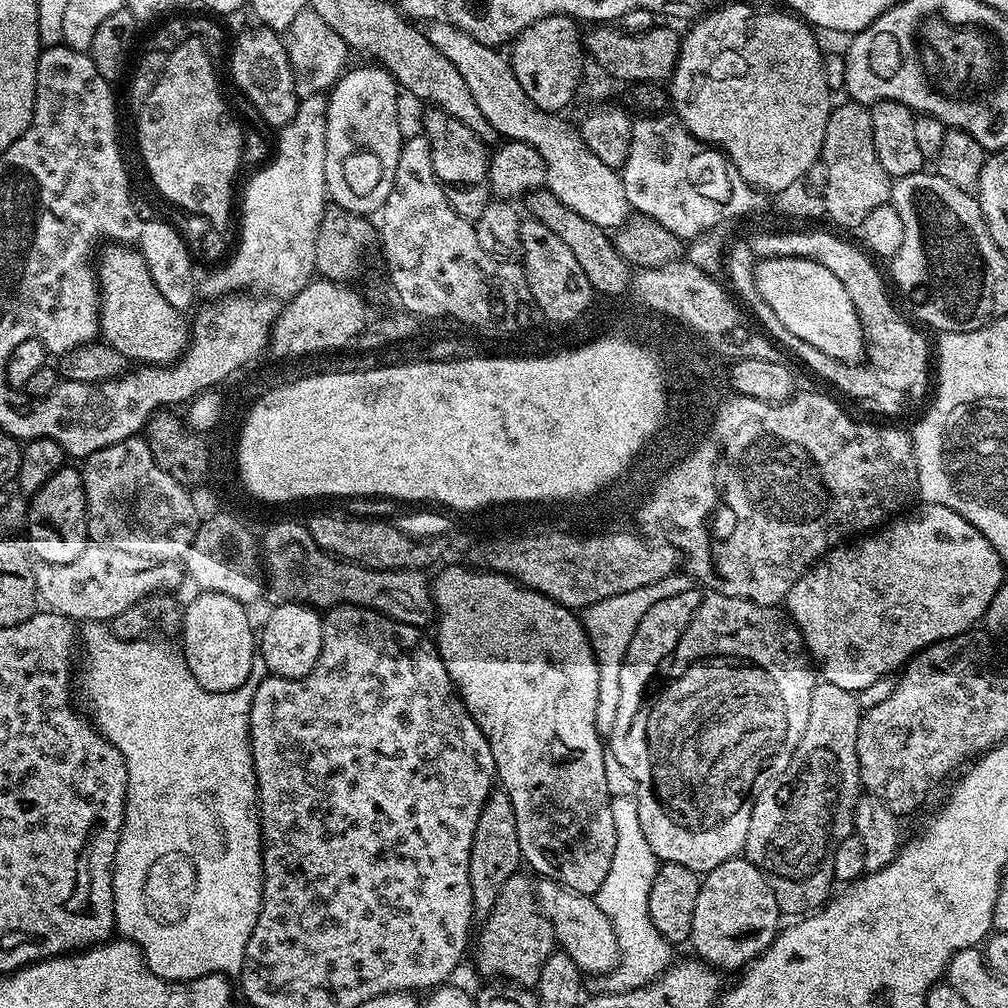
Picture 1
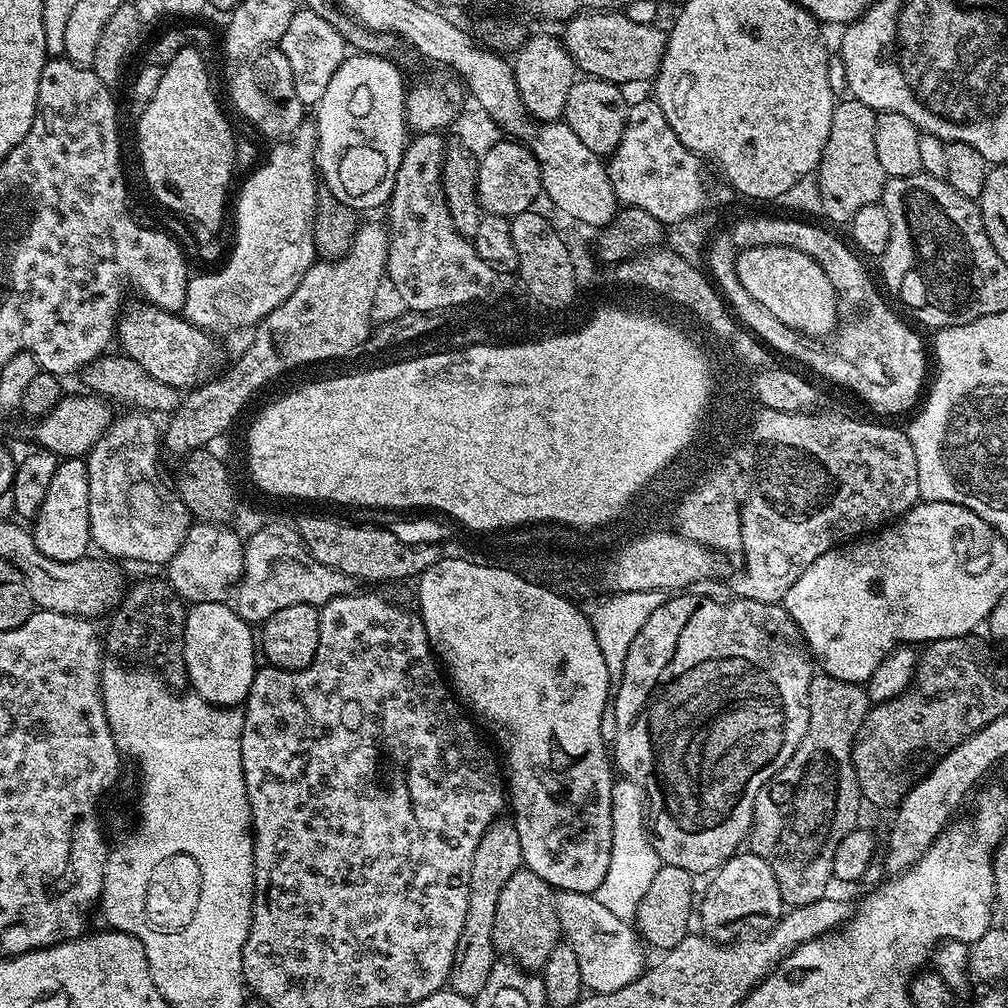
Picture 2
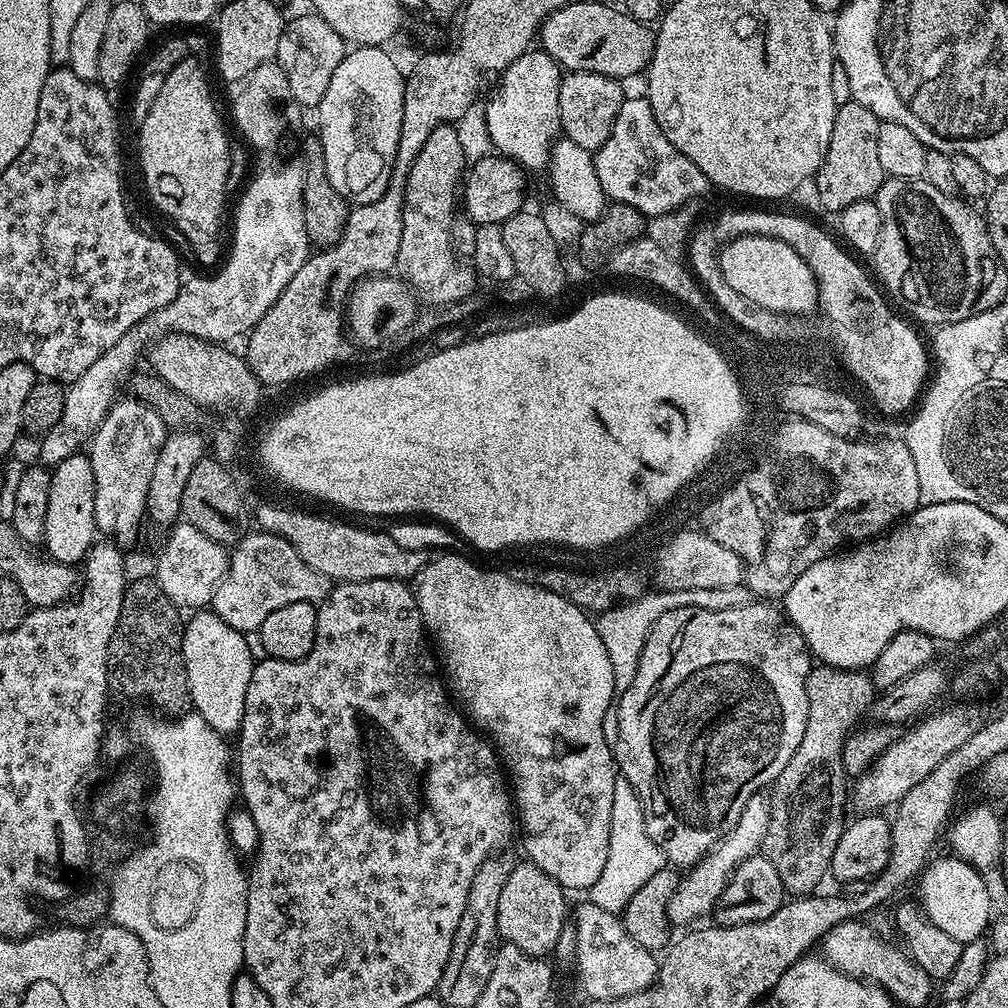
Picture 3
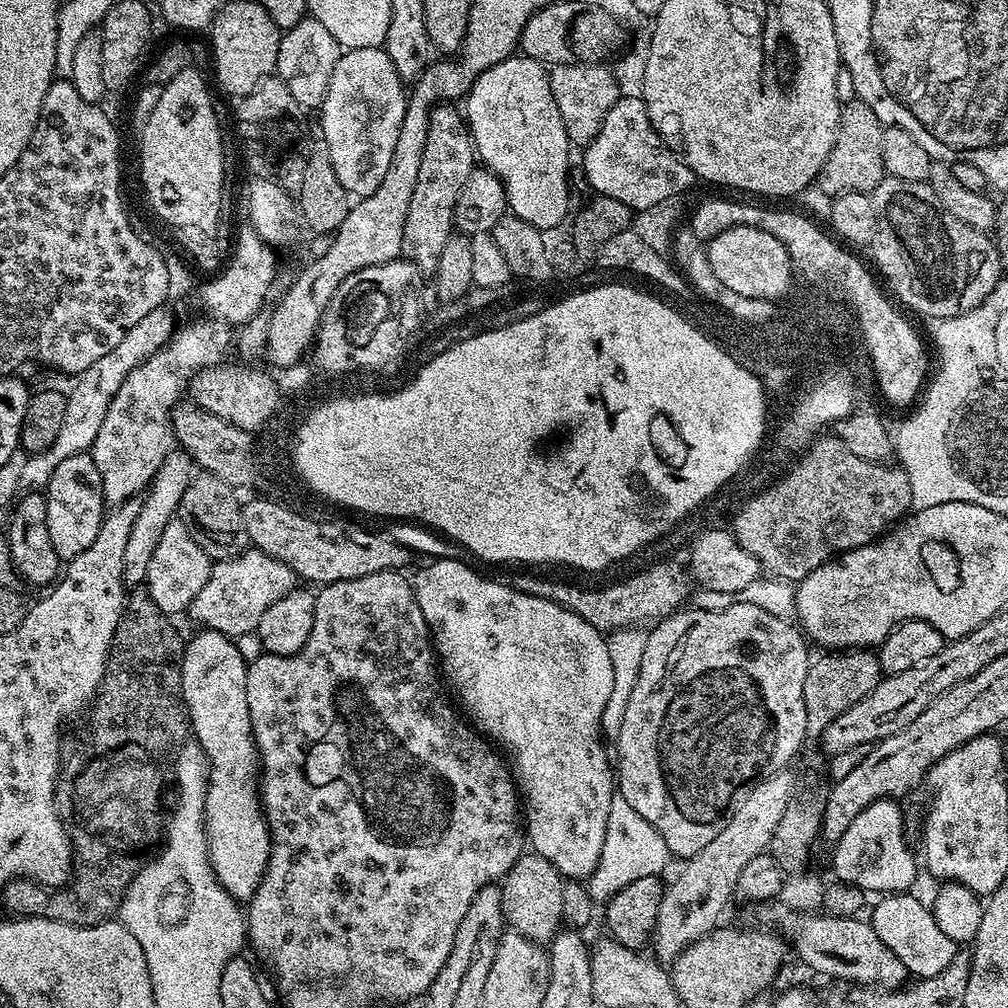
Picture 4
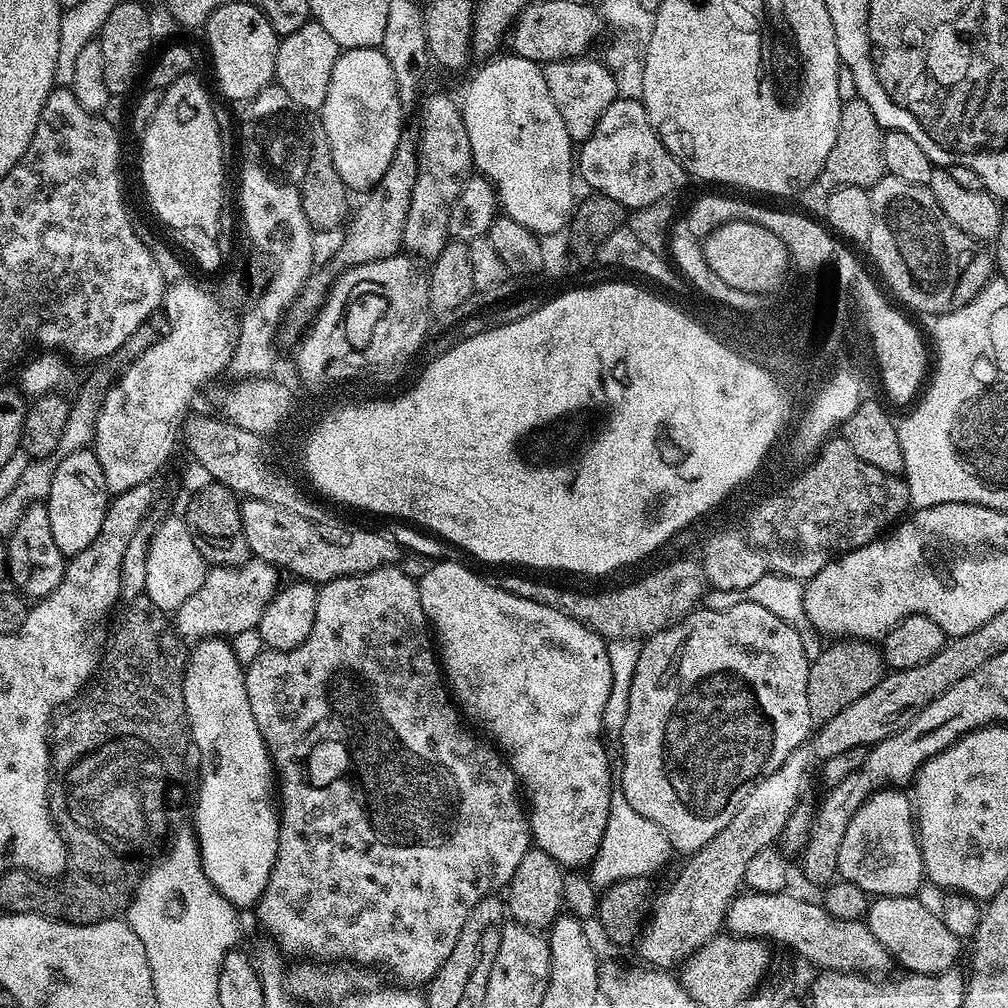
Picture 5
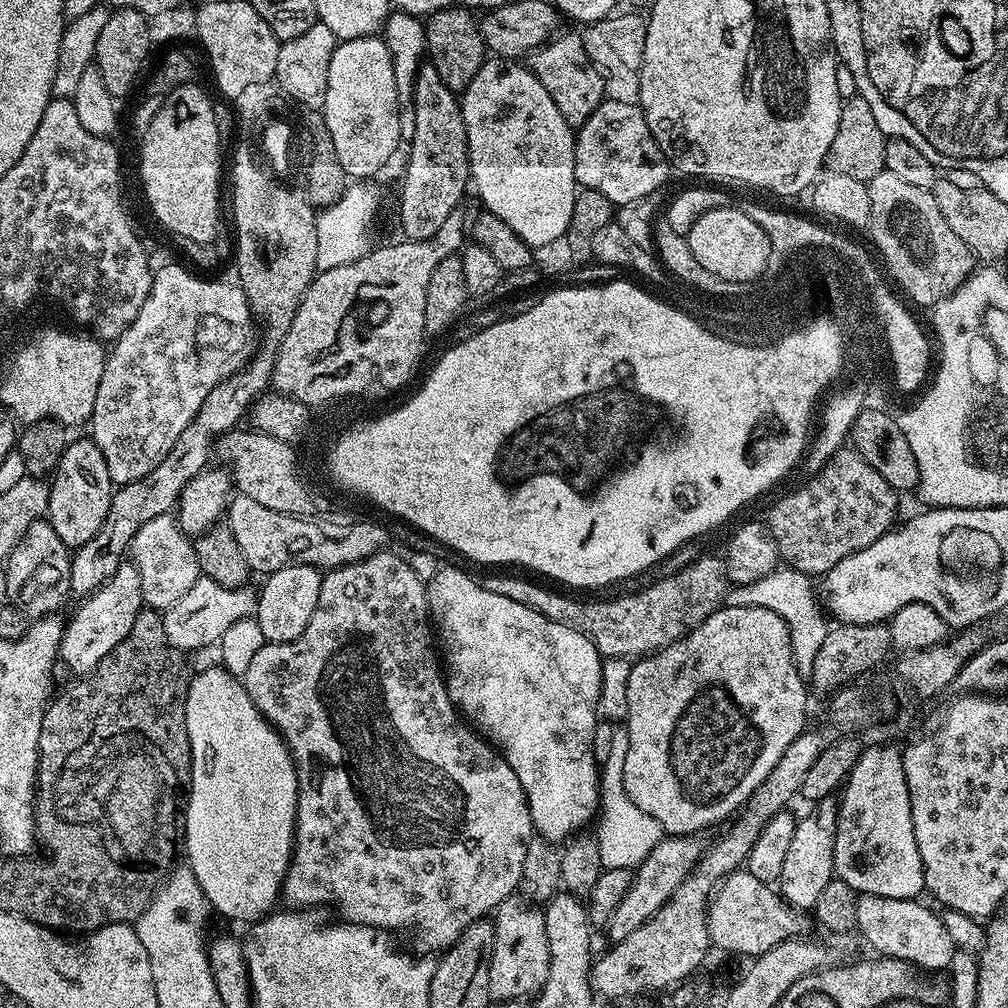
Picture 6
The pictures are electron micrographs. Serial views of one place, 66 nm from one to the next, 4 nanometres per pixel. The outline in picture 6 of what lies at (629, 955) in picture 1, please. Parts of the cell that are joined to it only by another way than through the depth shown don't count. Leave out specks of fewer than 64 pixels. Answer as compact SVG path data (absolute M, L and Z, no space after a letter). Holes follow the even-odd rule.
M616 728L612 736L612 745L606 761L601 763L600 775L600 811L598 830L600 864L603 869L636 869L652 852L654 846L664 837L664 831L656 819L638 809L630 796L626 794L625 782L622 781L625 760L629 750L627 729Z

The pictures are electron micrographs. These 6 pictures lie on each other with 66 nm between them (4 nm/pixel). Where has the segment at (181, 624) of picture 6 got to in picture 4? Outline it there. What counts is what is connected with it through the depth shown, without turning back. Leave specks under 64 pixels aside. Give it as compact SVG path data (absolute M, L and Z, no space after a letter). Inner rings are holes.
M245 550L239 556L232 556L228 560L218 560L213 563L212 573L206 586L198 590L194 602L186 612L200 623L201 629L221 632L223 636L237 638L247 632L255 633L258 622L262 622L262 614L266 614L266 610L274 606L278 598L286 598L286 594L296 591L297 587L298 577L295 572L292 572L290 566L265 552Z

